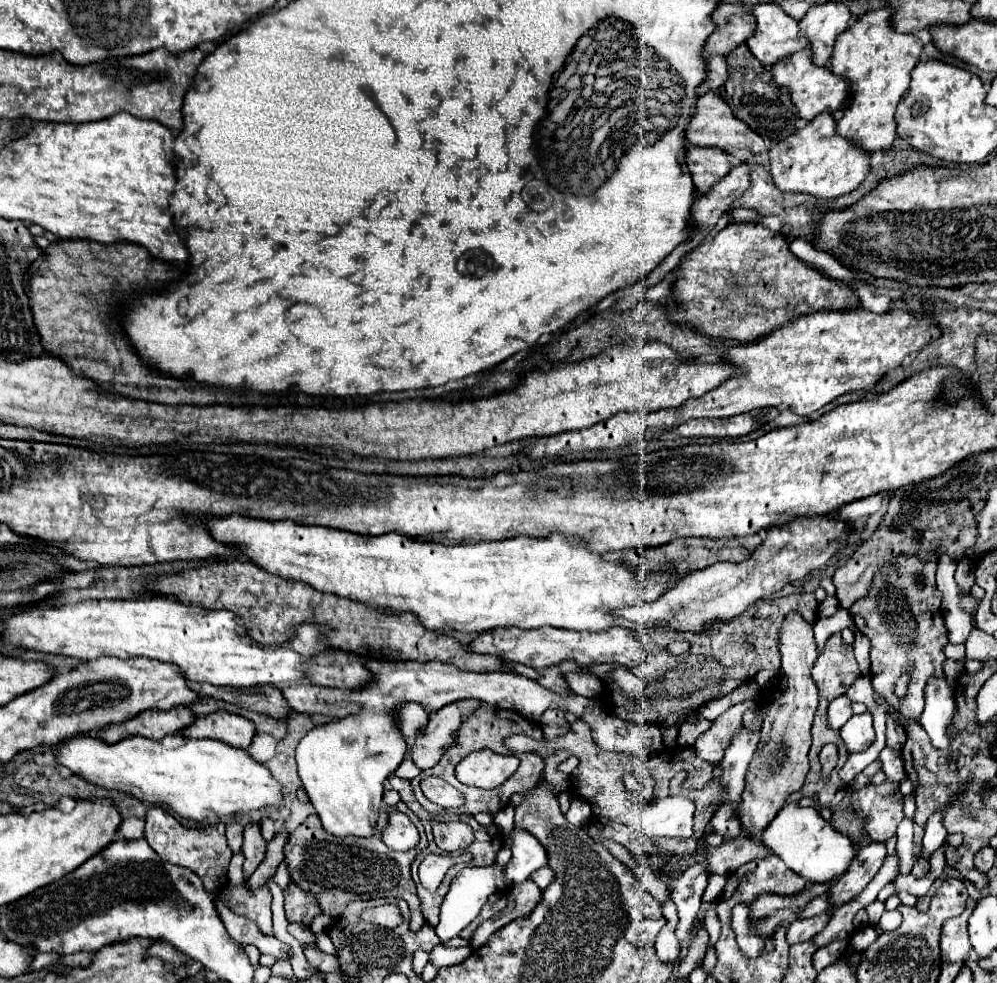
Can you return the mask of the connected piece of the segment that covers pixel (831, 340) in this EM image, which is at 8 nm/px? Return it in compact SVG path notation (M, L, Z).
M867 309L817 311L781 325L757 343L727 347L727 363L743 373L729 377L703 397L687 399L681 407L673 409L659 409L653 413L617 413L589 429L529 439L523 443L521 453L531 461L537 461L547 457L565 457L569 453L619 449L637 443L653 427L669 431L693 417L731 417L761 407L793 407L799 415L811 415L849 391L873 389L885 373L899 367L907 355L921 351L935 337L939 337L939 327L933 317L919 319L901 309L893 309L883 315Z

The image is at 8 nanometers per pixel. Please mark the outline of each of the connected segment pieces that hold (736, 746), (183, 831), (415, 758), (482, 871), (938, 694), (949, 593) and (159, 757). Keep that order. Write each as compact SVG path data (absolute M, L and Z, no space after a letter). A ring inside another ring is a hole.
M743 729L739 735L733 737L731 745L725 751L721 761L721 785L723 785L723 803L739 801L745 789L745 775L749 769L749 761L757 749L759 733L749 733Z
M151 807L145 815L145 839L153 847L153 851L173 865L181 865L197 873L209 893L217 893L221 887L227 887L227 867L233 853L227 847L225 839L225 825L205 827L205 829L187 829L175 817L171 817L161 807Z
M465 699L449 703L439 711L433 711L427 727L419 729L419 733L413 739L413 745L407 749L411 761L419 769L431 769L441 759L443 751L455 743L459 721L479 705L481 701Z
M497 865L491 867L465 867L451 883L451 889L441 905L441 913L439 913L439 925L435 927L435 933L441 937L441 941L445 943L451 937L457 937L481 911L481 907L485 905L487 897L495 891L503 889L503 869Z
M947 677L927 683L927 701L925 701L925 709L919 717L919 723L927 731L931 745L935 749L949 749L951 743L953 743L953 733L949 731L949 723L955 715L955 691L953 689L955 689L955 683L949 681Z
M941 557L937 567L937 589L943 593L943 619L949 633L949 643L964 644L973 629L977 599L971 593L961 593L955 581L955 561Z
M79 735L59 745L57 763L105 789L131 793L145 805L167 805L179 817L203 823L207 819L229 821L237 813L251 813L263 807L283 807L283 785L273 773L257 763L245 749L231 747L217 739L189 739L167 735L161 741L129 737L115 745Z

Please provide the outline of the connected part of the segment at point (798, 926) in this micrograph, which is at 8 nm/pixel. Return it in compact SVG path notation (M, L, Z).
M821 913L817 917L811 919L797 919L787 927L787 943L795 945L795 943L805 943L809 941L815 933L819 933L823 929L823 925L827 925L829 921L829 913Z

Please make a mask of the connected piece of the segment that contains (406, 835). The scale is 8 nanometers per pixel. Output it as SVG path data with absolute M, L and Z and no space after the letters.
M393 811L389 817L389 827L383 831L383 841L395 851L409 851L419 843L419 833L407 815Z

